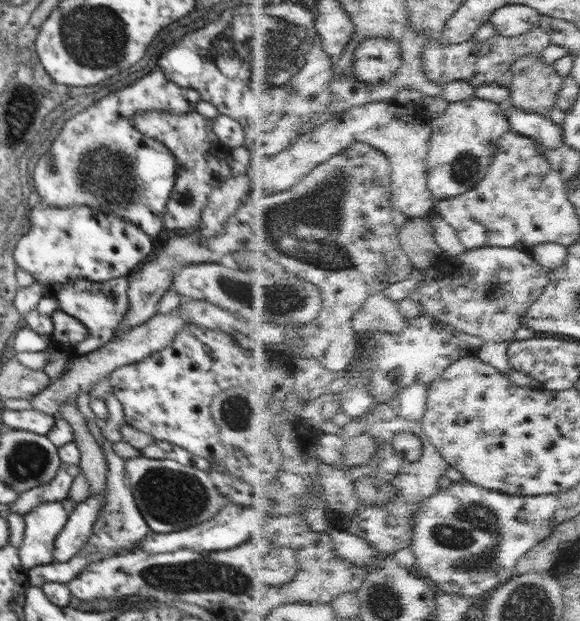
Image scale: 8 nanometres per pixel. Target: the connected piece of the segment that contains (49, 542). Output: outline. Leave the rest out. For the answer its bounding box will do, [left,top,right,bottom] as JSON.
[20,498,75,570]

